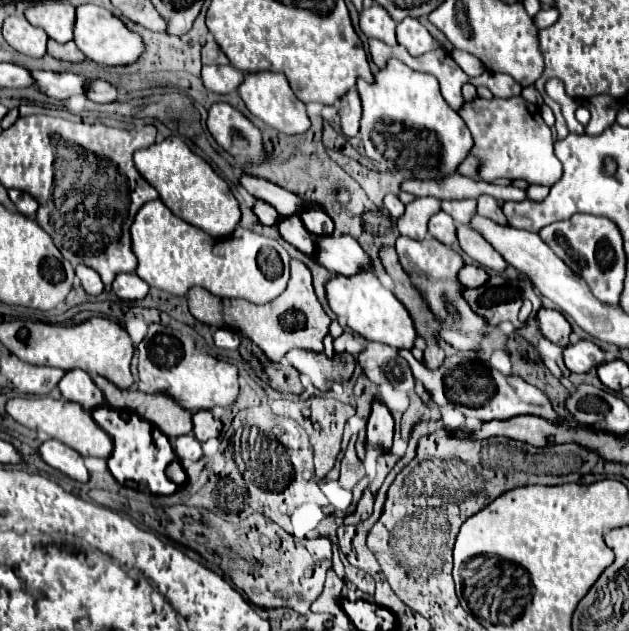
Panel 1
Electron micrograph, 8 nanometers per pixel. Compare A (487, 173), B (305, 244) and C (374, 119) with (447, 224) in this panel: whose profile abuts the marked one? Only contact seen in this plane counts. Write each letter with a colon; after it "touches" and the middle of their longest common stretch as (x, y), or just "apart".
A: apart
B: apart
C: apart

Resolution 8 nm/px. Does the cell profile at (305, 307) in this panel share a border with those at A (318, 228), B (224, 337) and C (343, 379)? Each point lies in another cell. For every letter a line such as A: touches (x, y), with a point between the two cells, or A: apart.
A: apart
B: touches (229, 328)
C: touches (302, 349)

